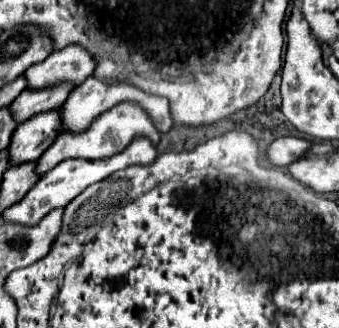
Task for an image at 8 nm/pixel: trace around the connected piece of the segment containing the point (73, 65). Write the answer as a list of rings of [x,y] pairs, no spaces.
[[[71,44],[63,50],[51,52],[51,56],[47,56],[43,62],[27,68],[25,76],[29,88],[45,88],[63,80],[77,86],[93,74],[95,66],[97,60],[87,50],[83,50],[83,46]]]

